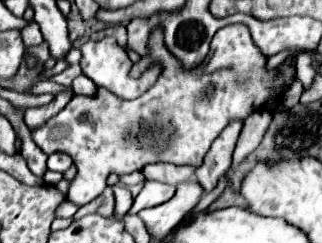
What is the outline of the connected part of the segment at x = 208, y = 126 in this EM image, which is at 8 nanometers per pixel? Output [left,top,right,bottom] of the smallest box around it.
[30,25,296,205]

